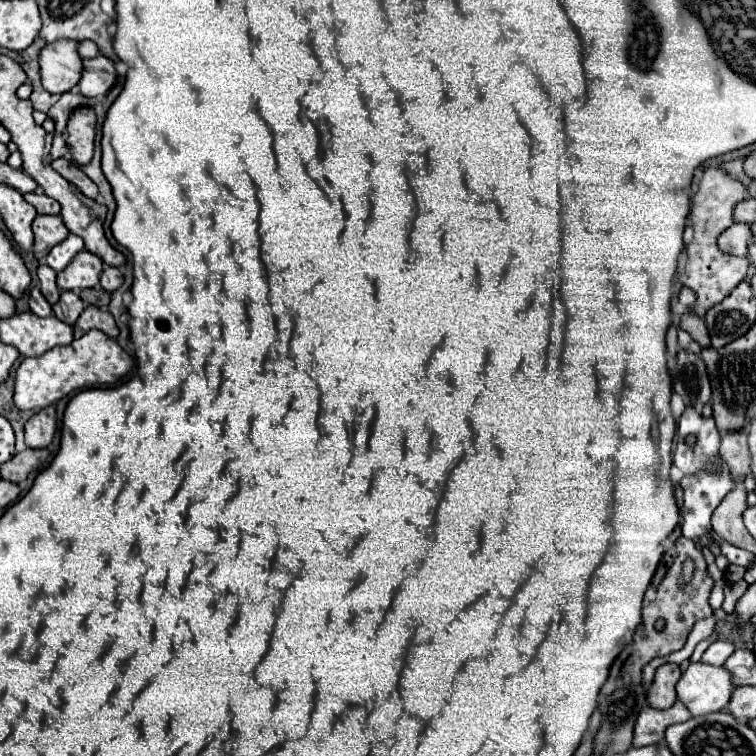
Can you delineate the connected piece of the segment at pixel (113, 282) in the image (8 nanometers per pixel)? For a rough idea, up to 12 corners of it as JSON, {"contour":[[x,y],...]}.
{"contour":[[106,266],[100,284],[106,292],[122,286],[124,278],[118,268]]}

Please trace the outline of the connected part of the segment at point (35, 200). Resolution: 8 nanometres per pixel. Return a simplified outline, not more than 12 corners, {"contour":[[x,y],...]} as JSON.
{"contour":[[30,192],[24,198],[38,214],[60,214],[60,204],[46,194]]}

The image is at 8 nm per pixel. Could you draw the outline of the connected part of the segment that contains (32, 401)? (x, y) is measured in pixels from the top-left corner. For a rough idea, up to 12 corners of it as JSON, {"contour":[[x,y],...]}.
{"contour":[[104,332],[24,358],[14,402],[44,410],[112,384],[134,358]]}

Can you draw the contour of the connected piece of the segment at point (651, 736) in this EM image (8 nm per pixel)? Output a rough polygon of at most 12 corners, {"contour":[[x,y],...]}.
{"contour":[[682,702],[668,710],[644,706],[634,726],[634,748],[664,740],[670,724],[692,714]]}

